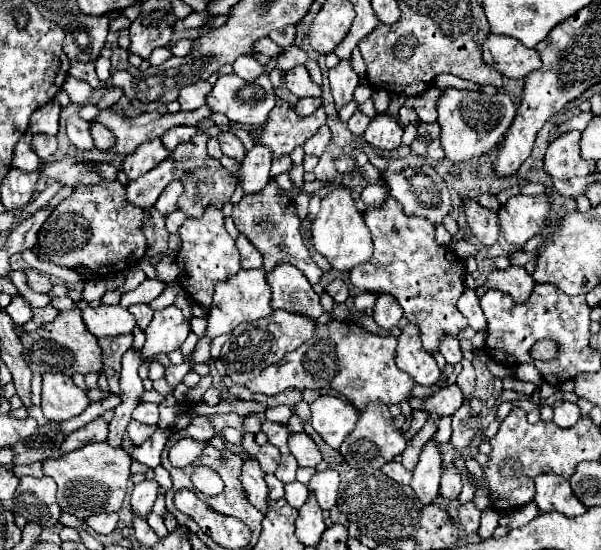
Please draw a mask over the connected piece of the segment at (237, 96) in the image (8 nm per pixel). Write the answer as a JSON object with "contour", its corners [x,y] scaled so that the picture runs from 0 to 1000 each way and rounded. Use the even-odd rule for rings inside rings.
{"contour":[[[436,133],[419,151],[406,151],[396,136],[369,136],[346,176],[346,191],[389,224],[436,227],[459,191],[459,169],[446,133]]]}

